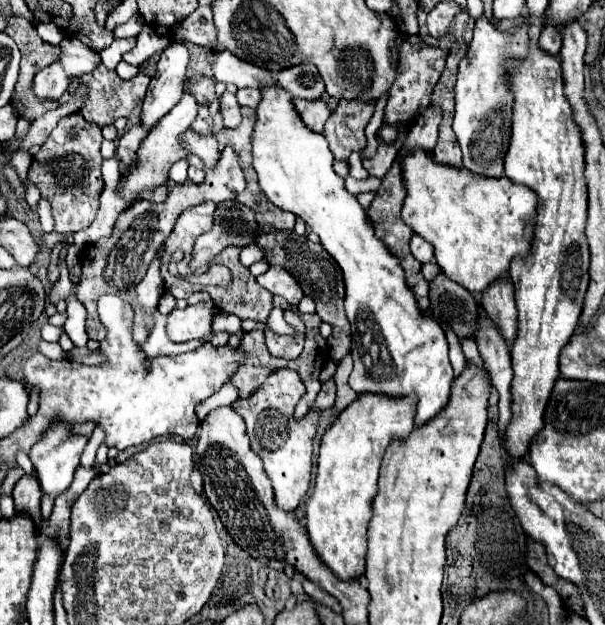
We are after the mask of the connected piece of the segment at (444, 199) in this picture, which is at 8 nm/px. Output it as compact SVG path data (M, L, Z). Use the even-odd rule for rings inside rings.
M415 149L415 155L407 155L401 161L401 173L405 183L405 201L401 217L417 233L427 239L435 249L435 261L441 271L455 279L471 293L483 293L495 279L509 277L509 263L517 255L527 255L531 247L531 227L525 227L525 221L535 215L537 195L519 183L511 183L507 177L487 179L485 175L471 175L465 167L447 167L445 163L435 163L433 155Z

